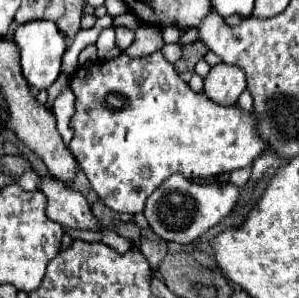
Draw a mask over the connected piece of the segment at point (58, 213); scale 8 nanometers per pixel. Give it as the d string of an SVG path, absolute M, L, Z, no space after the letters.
M44 177L40 191L48 199L48 217L62 227L70 229L88 229L88 231L102 231L102 223L94 217L88 201L82 193L68 189L60 181Z

